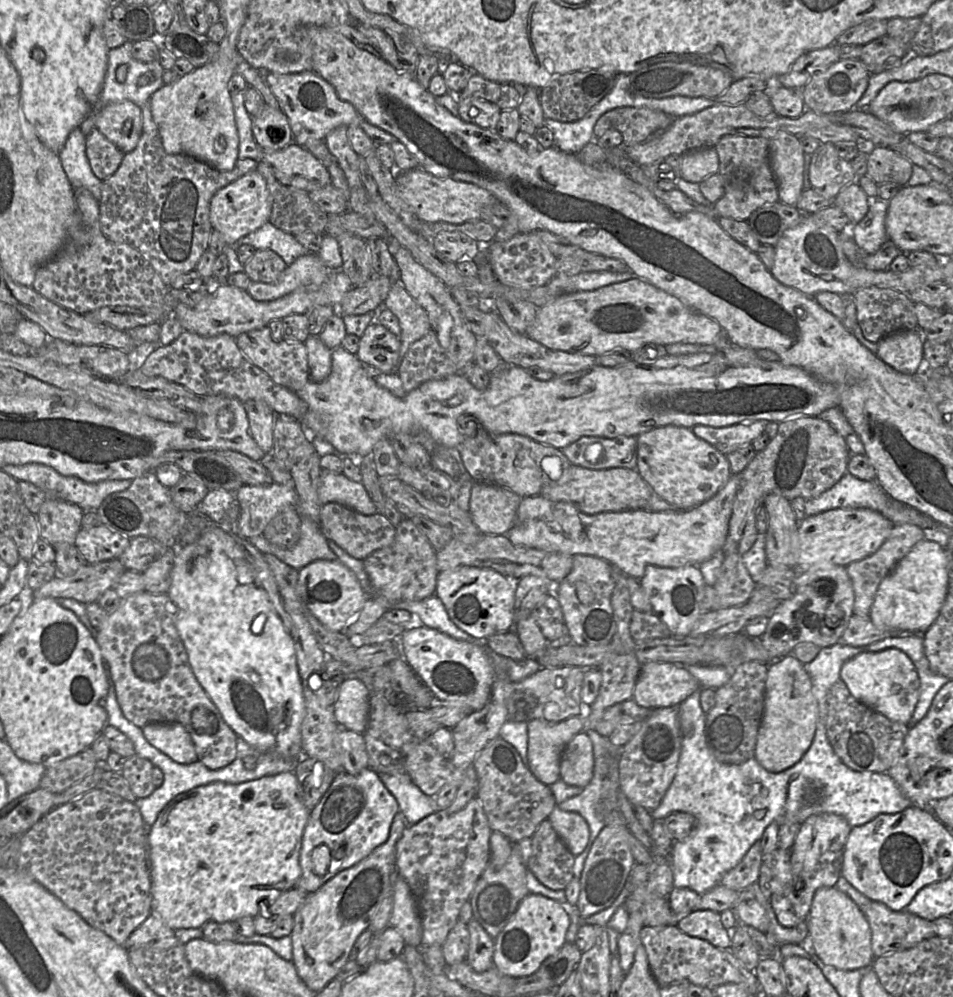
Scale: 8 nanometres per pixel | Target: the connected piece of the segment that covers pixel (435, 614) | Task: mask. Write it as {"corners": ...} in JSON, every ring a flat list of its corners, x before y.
{"corners":[[435,594,420,601,397,602,390,607,392,608,416,613,424,626,437,629,455,639,479,644,486,640,476,639,459,629,449,618,441,599]]}

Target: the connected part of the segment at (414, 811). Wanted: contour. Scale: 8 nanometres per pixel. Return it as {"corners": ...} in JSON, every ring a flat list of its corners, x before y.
{"corners":[[377,773,385,787,395,797,408,825,415,824,436,812,438,807,434,796,424,794,409,775]]}

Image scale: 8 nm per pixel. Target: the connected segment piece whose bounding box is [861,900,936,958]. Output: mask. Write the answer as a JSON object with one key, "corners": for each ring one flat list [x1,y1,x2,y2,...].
{"corners":[[870,900,861,911,871,929,874,958,909,949,936,936,931,921,906,910,894,911,881,902]]}

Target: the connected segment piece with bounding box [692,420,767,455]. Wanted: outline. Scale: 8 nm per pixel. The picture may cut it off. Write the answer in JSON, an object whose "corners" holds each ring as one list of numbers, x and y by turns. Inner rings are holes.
{"corners":[[750,421,725,427,697,425,693,433,708,442,722,454,728,455,741,446,752,443,765,432,766,421]]}

